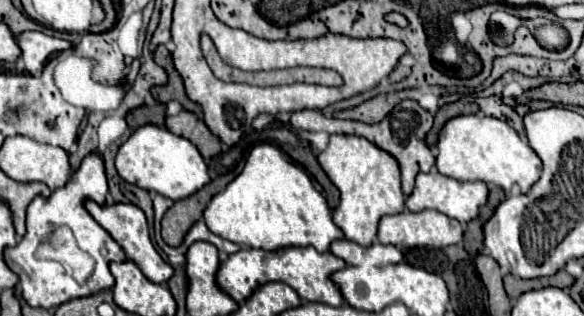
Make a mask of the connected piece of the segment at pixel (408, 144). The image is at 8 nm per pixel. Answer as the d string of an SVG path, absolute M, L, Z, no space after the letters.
M406 99L402 103L398 103L394 107L394 111L390 115L386 115L386 119L382 119L382 123L358 123L358 121L342 121L342 119L330 119L326 115L322 115L320 111L294 111L292 113L292 127L294 129L306 129L306 131L326 131L326 133L346 133L346 135L360 135L366 137L368 141L372 141L374 145L378 145L380 149L388 151L390 155L396 157L398 165L400 165L400 173L402 173L402 191L408 195L414 187L414 177L420 171L430 171L434 167L434 155L430 153L430 149L424 143L426 133L432 127L432 113L428 113L426 109L422 109L416 101Z

